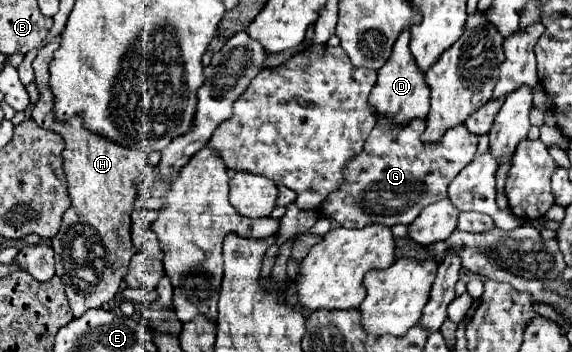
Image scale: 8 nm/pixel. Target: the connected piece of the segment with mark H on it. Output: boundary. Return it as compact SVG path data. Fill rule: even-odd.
M55 36L55 40L47 42L35 62L33 62L33 68L35 68L35 84L37 84L37 90L39 90L39 100L37 104L33 106L31 110L31 118L41 126L41 128L51 128L55 132L59 132L63 138L65 138L65 150L61 152L63 156L63 170L65 170L65 176L67 176L67 182L69 182L69 198L71 198L71 208L65 212L63 216L63 222L61 222L61 228L57 232L57 236L53 236L51 240L51 246L55 250L55 270L57 270L57 276L63 280L65 284L65 292L67 292L67 300L69 300L69 306L75 314L75 318L83 316L89 308L101 308L105 302L109 302L119 286L121 286L121 280L127 272L127 266L133 258L133 254L137 252L133 242L131 242L131 214L133 214L133 206L135 206L135 200L139 196L139 192L143 190L143 186L139 182L143 182L145 178L153 178L153 170L149 170L149 164L147 164L147 152L145 150L135 150L135 148L125 148L113 140L105 140L105 136L99 136L91 130L87 130L83 126L83 118L77 114L69 120L57 120L55 118L55 96L51 92L51 86L49 86L49 62L53 60L53 54L55 50L61 46L61 36ZM91 264L95 270L97 270L97 280L85 280L83 272L85 272L85 266Z

